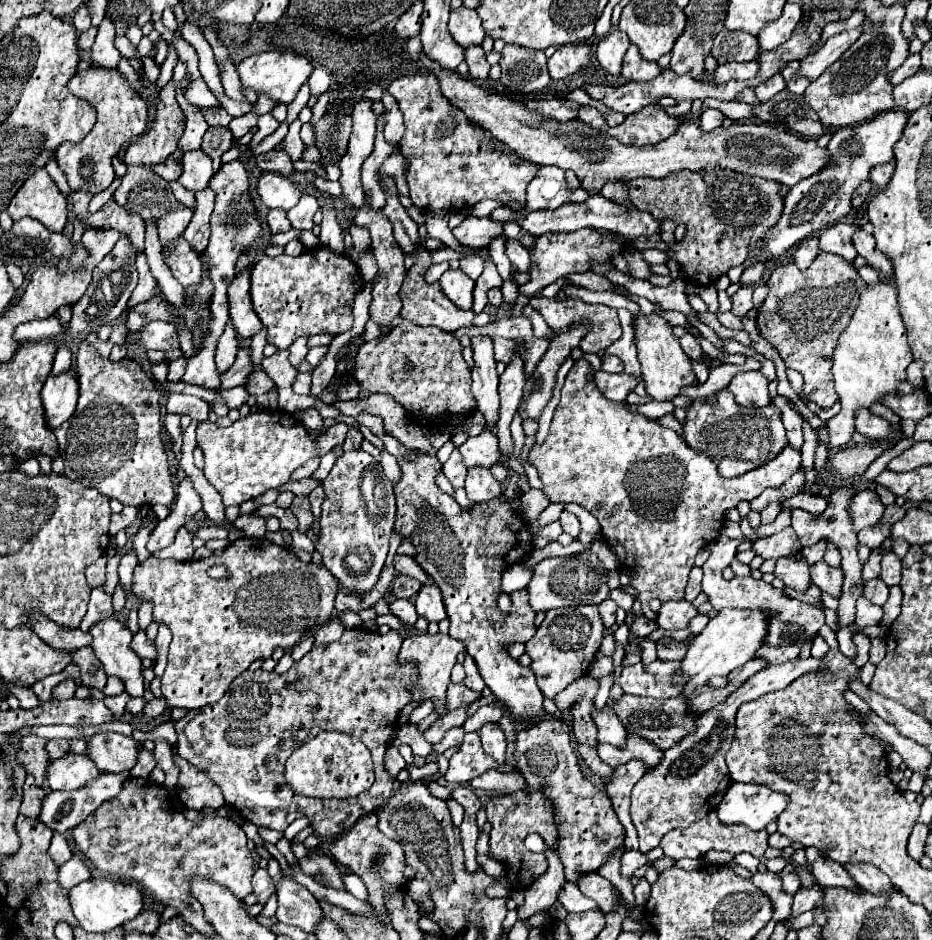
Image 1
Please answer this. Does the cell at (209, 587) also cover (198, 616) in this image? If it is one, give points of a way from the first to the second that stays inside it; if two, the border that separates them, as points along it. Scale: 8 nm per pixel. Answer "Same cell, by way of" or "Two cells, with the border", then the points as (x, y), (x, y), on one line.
Same cell, by way of (202, 602)

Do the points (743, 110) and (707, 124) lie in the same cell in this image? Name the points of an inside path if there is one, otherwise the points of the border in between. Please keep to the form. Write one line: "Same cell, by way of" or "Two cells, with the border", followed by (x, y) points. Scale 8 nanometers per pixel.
Two cells, with the border (702, 113), (704, 112), (704, 110), (708, 110), (708, 108), (713, 108), (713, 110), (720, 110), (725, 115), (725, 117)

